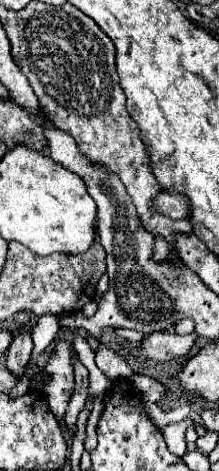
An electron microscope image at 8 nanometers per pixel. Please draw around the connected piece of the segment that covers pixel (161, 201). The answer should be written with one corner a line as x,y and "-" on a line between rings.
159,193
153,199
153,209
159,215
165,215
169,219
185,219
189,213
189,205
185,197
175,197
169,193

